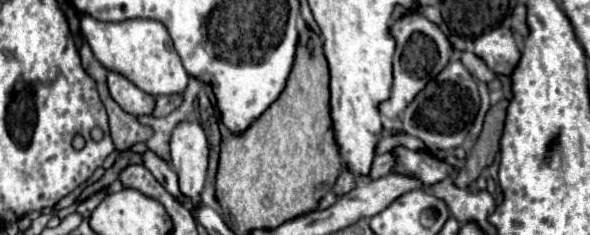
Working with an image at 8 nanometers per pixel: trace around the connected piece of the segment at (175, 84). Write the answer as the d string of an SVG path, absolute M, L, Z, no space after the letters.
M82 16L80 28L98 62L102 62L102 66L106 66L108 70L126 76L146 94L170 96L170 94L182 94L186 90L188 72L184 70L164 24L148 18L100 22L92 16Z

